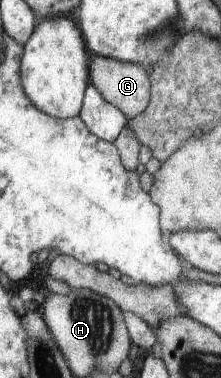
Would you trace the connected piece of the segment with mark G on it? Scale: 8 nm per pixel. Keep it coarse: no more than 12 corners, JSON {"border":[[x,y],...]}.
{"border":[[93,55],[91,84],[129,120],[151,104],[150,69]]}

